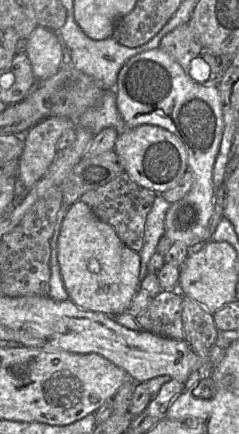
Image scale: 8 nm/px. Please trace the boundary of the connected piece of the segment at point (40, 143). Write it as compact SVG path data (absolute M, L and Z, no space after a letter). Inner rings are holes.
M49 117L40 121L23 135L24 151L19 161L18 179L22 185L30 189L48 171L57 153L57 143L61 135L75 127L72 120L63 117Z

